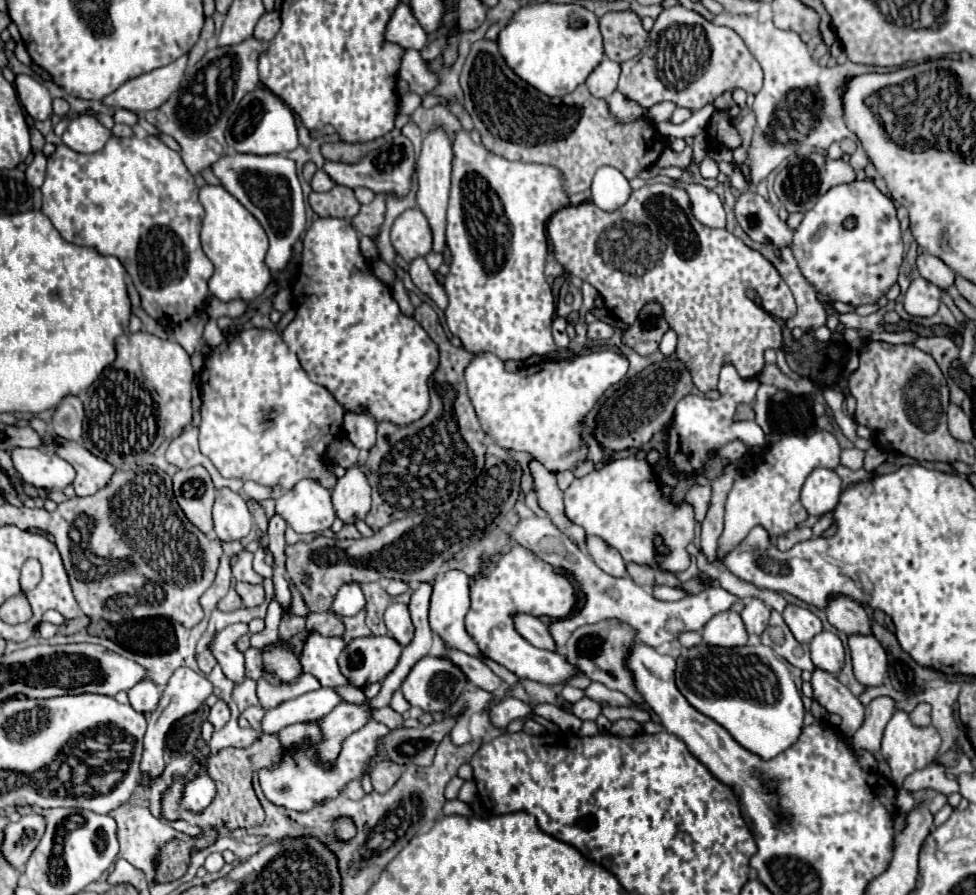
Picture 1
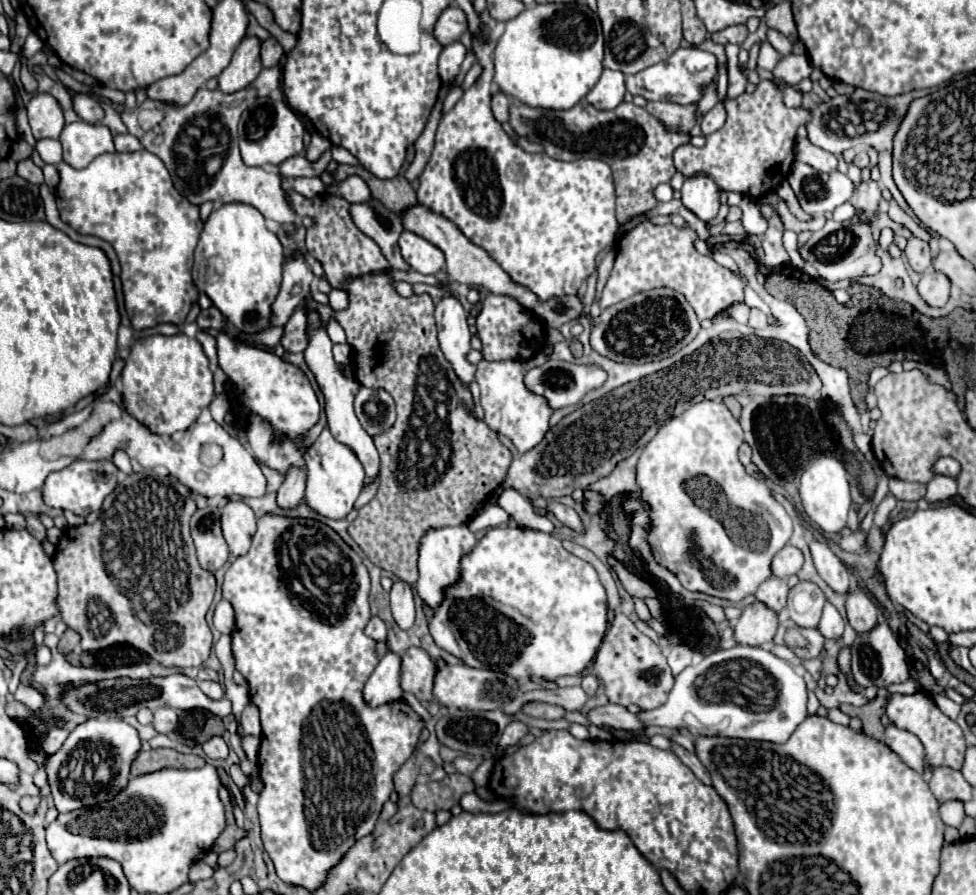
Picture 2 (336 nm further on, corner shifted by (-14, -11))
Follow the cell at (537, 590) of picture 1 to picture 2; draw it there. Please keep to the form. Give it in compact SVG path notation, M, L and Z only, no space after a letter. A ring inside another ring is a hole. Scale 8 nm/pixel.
M492 527L486 531L486 535L478 541L478 545L472 549L472 553L468 553L468 557L464 557L460 581L456 585L452 585L452 589L448 589L444 603L440 605L440 609L434 611L434 617L430 621L430 633L440 649L452 653L454 657L462 659L470 667L502 671L514 679L530 679L530 677L558 679L564 675L580 675L588 667L588 663L594 659L594 655L602 643L602 637L606 633L606 627L608 627L608 597L606 597L606 589L600 583L594 567L590 563L578 559L576 555L568 553L562 547L560 539L556 539L548 533L542 533L542 531L520 529L520 527Z

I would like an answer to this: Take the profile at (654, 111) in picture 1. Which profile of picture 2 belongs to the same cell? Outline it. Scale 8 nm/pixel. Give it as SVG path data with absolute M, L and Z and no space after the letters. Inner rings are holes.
M710 89L710 91L706 91L706 95L696 103L696 117L702 117L702 115L706 115L714 105L716 105L716 101L718 101L718 97L716 97L716 91L714 89Z

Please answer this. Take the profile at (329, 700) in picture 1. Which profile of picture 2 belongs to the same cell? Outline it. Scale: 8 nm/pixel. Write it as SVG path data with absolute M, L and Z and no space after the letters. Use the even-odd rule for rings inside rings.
M386 653L376 665L374 673L364 685L364 701L370 707L398 701L402 697L400 689L400 655Z

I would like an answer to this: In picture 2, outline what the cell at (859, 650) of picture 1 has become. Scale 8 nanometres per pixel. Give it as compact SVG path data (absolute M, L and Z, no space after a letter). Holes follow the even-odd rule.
M854 585L846 595L846 613L852 629L860 635L872 631L880 623L878 607L866 597L866 593Z

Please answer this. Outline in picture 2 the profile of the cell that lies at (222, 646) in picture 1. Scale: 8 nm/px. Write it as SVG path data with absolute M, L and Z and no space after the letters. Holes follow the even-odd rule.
M254 703L246 705L246 709L242 711L242 717L240 717L240 723L242 723L244 733L260 737L260 713Z

